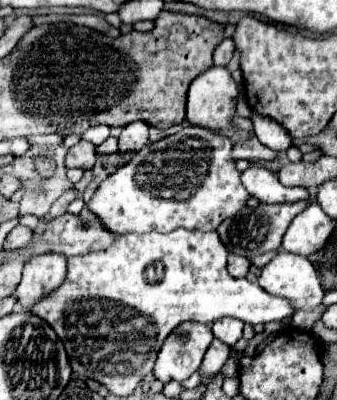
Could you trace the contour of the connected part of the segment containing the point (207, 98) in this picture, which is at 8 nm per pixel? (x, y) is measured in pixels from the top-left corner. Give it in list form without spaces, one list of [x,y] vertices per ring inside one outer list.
[[[207,68],[189,84],[187,120],[215,132],[231,128],[237,94],[239,88],[227,68]]]

